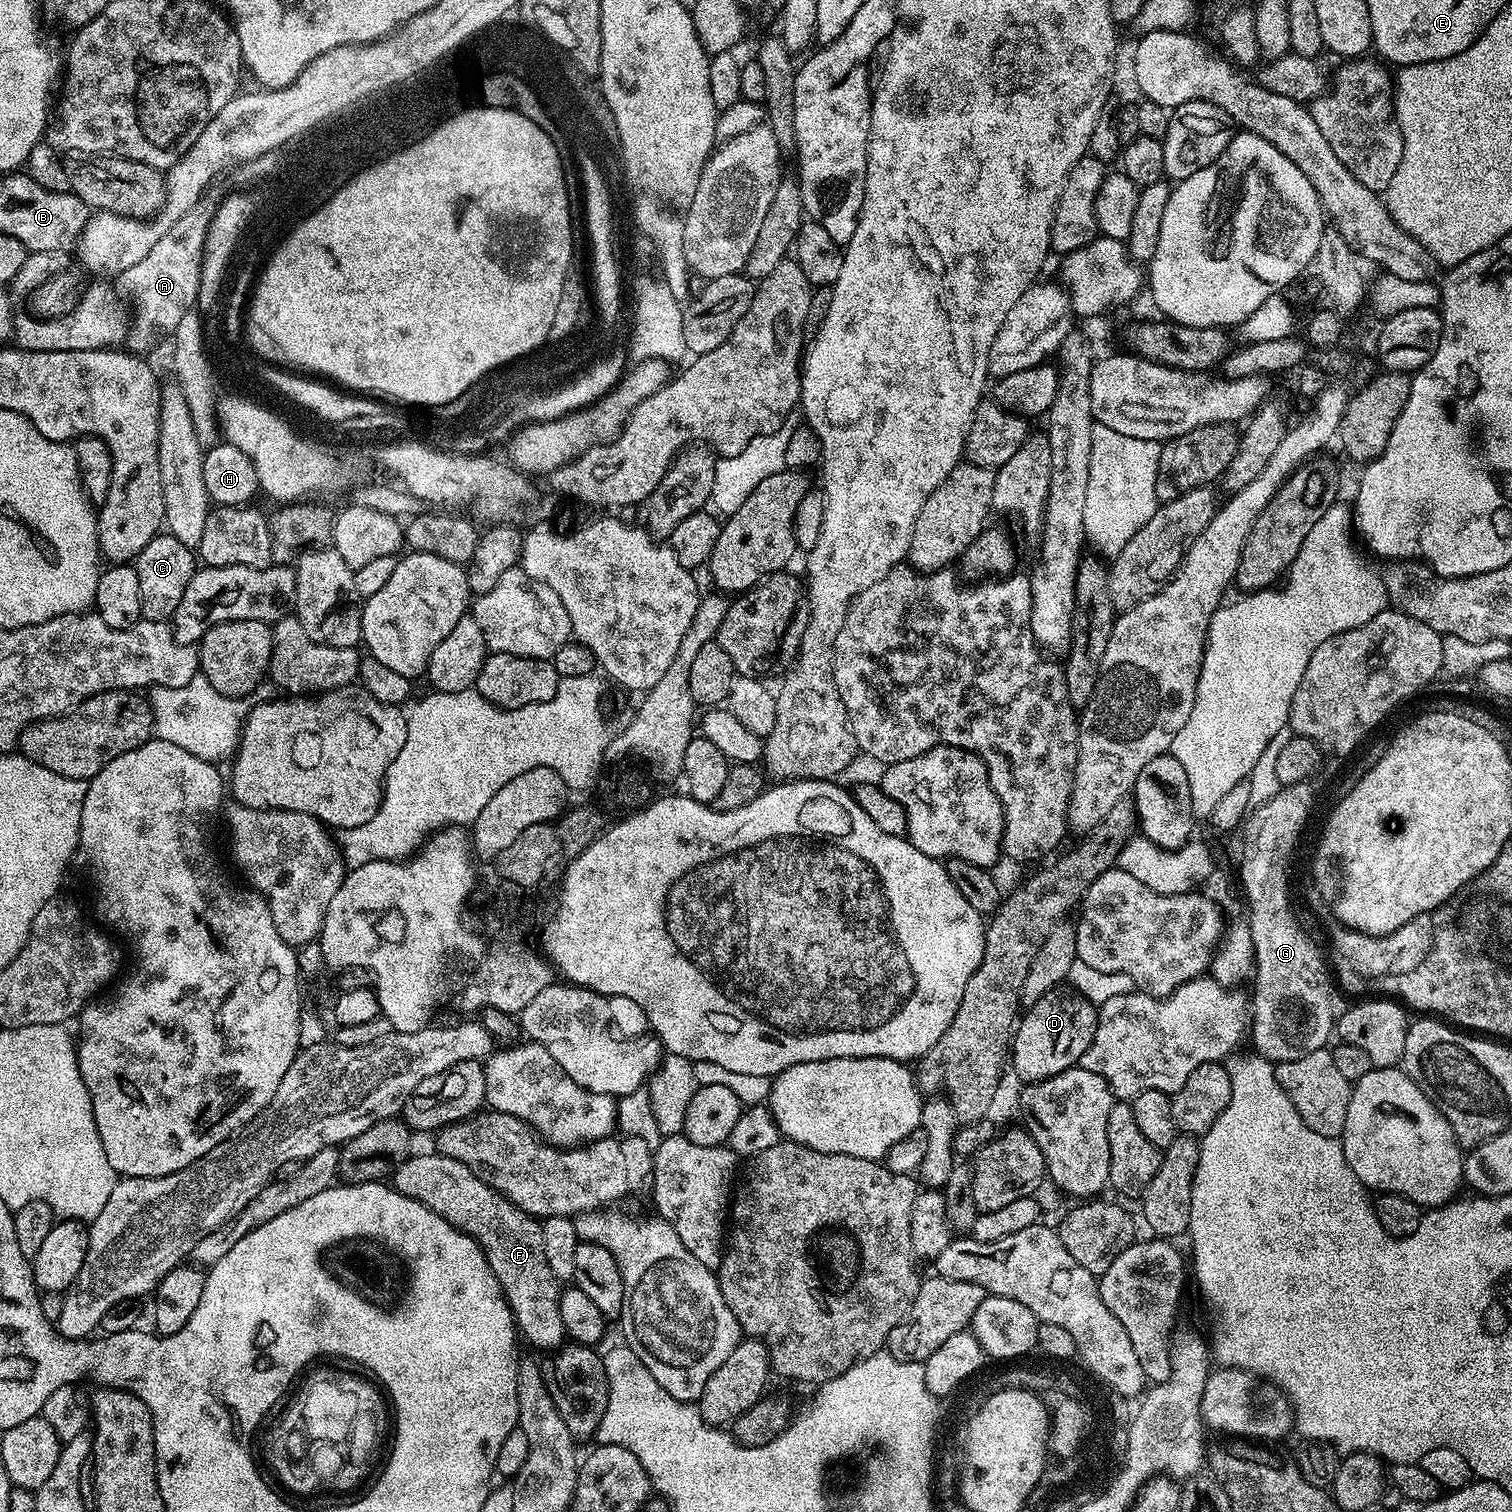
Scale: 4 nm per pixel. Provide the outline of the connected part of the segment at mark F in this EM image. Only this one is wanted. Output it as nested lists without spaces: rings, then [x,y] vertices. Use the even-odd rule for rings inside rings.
[[[438,1151],[405,1157],[403,1163],[393,1169],[392,1186],[404,1196],[422,1201],[434,1214],[446,1218],[446,1222],[476,1239],[484,1251],[486,1262],[490,1262],[490,1270],[494,1270],[494,1278],[498,1278],[498,1286],[504,1292],[504,1299],[510,1306],[512,1318],[523,1339],[525,1336],[536,1348],[552,1348],[551,1350],[559,1349],[565,1343],[566,1333],[562,1326],[558,1299],[562,1288],[550,1270],[550,1262],[546,1262],[546,1250],[542,1250],[542,1223],[537,1217],[523,1212],[501,1192],[482,1182],[482,1178],[478,1178],[470,1166]]]

